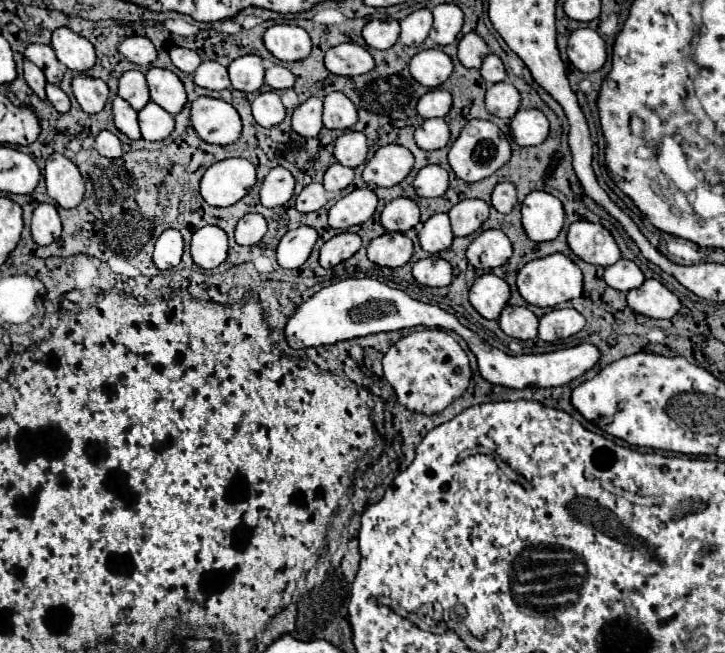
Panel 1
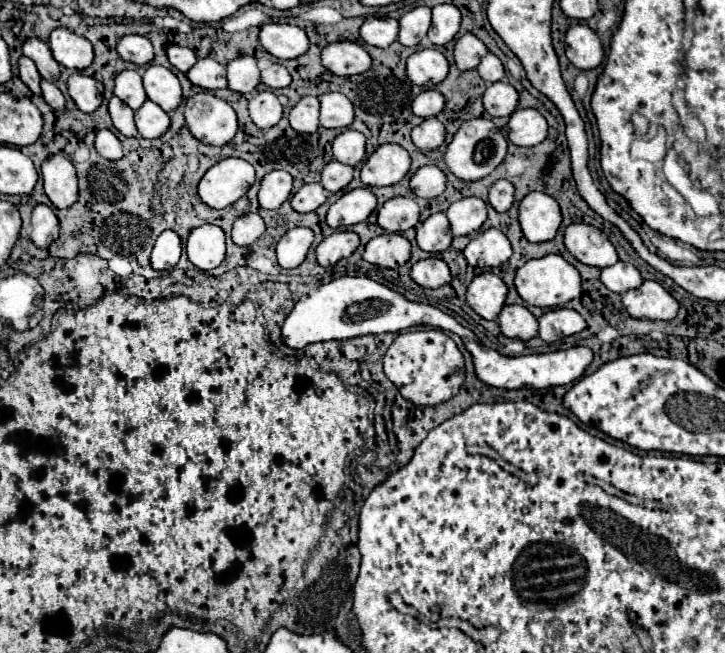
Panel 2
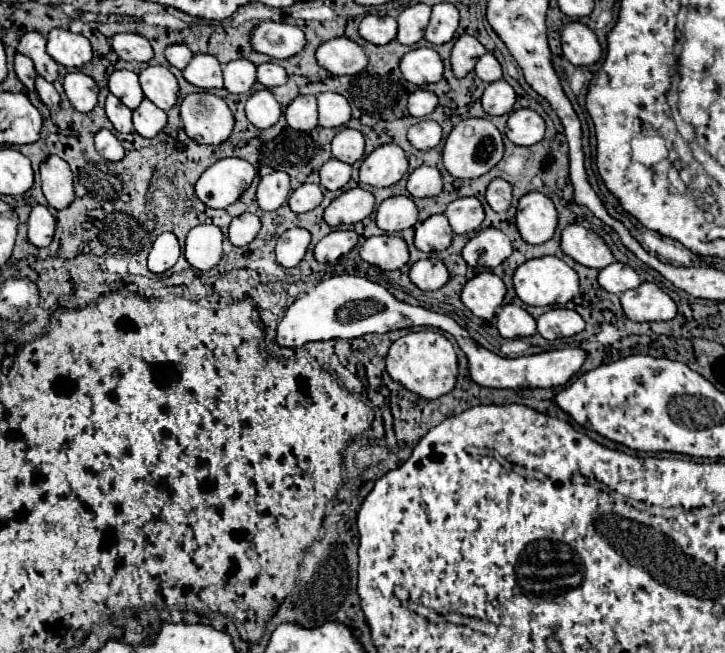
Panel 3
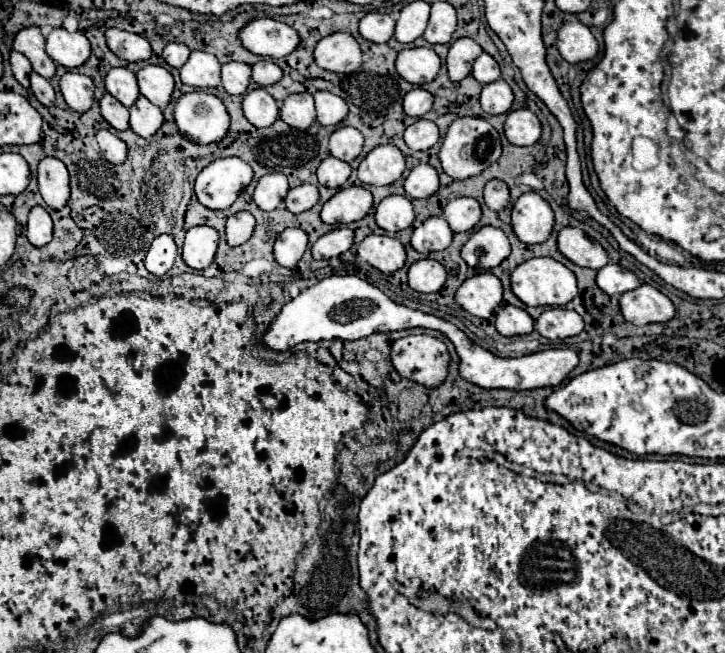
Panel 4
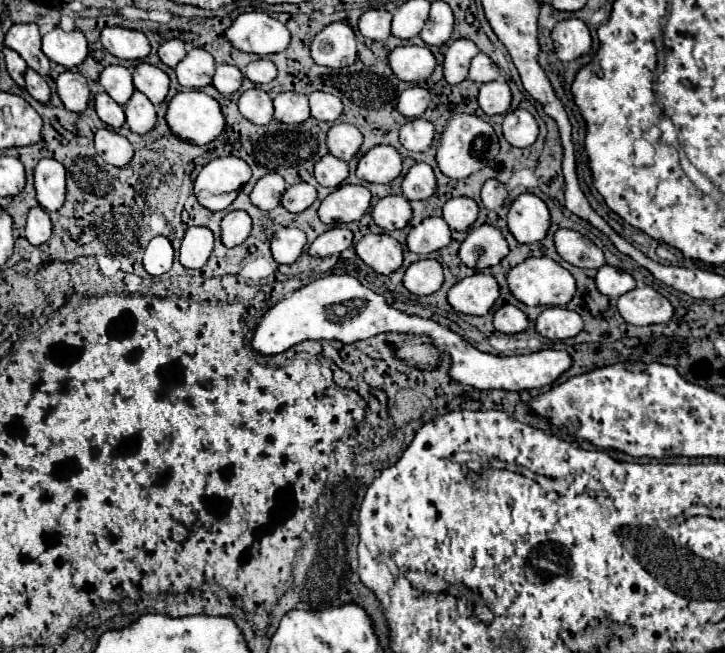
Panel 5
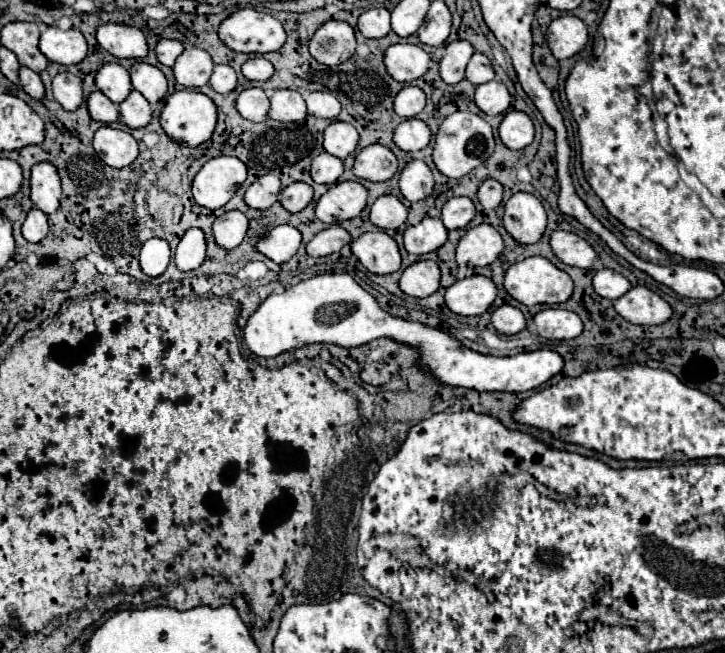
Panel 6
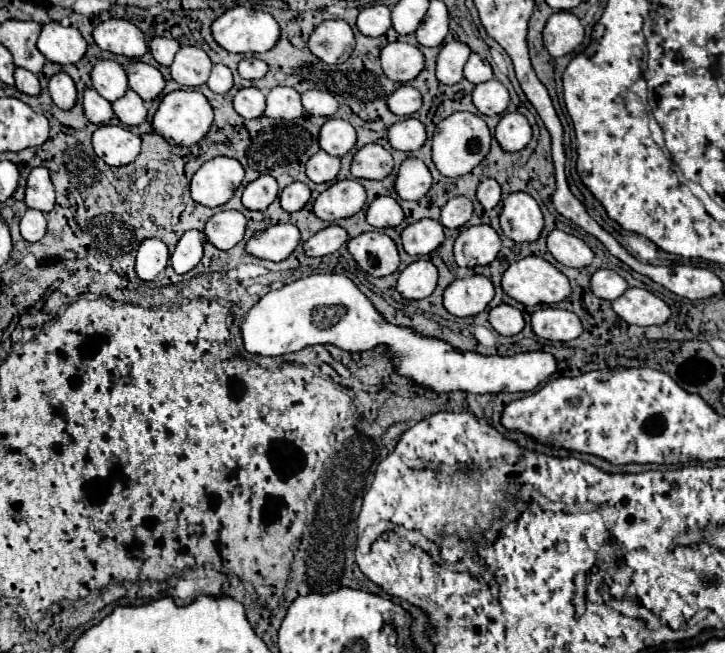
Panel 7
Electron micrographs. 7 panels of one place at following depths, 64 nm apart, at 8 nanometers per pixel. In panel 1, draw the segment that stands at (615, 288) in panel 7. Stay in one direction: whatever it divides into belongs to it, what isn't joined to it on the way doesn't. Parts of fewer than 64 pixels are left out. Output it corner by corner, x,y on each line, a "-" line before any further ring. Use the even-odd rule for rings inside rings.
620,258
616,264
612,264
612,266
606,268
604,280
606,280
608,286
612,286
612,288
616,288
616,290
620,290
620,292
626,294
632,288
642,286
644,274
642,274
642,270
632,260

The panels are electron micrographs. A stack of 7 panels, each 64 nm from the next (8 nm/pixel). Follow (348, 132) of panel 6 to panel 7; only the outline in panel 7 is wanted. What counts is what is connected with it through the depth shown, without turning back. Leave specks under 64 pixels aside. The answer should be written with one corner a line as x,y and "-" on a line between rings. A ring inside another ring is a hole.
330,118
320,130
320,148
332,156
348,154
356,144
356,130
346,120

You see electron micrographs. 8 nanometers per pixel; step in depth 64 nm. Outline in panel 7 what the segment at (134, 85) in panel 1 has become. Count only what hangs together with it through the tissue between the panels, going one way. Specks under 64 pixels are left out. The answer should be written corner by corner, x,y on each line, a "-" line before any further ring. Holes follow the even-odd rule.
100,60
92,70
92,86
108,102
116,102
128,90
128,78
118,62

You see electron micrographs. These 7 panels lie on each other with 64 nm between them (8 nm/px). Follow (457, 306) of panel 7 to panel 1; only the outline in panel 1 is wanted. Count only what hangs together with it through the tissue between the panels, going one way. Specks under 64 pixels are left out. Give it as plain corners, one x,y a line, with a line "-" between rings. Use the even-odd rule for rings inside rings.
494,274
480,276
470,288
470,304
478,314
482,314
488,320
498,320
508,300
510,300
510,286

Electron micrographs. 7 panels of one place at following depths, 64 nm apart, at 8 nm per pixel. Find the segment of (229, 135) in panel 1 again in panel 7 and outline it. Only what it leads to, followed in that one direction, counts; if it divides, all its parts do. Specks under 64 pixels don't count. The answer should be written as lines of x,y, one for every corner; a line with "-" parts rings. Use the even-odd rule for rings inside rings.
176,90
162,98
154,114
154,128
170,144
194,146
208,134
212,120
212,106
202,92

